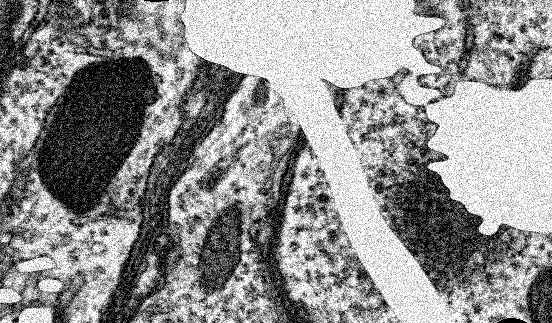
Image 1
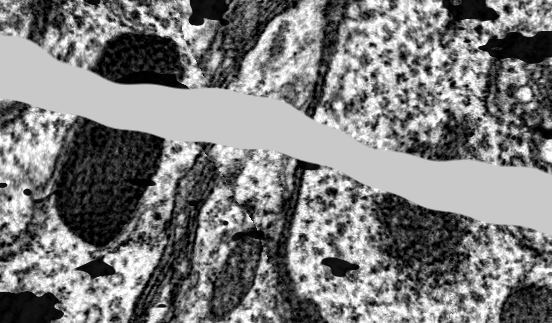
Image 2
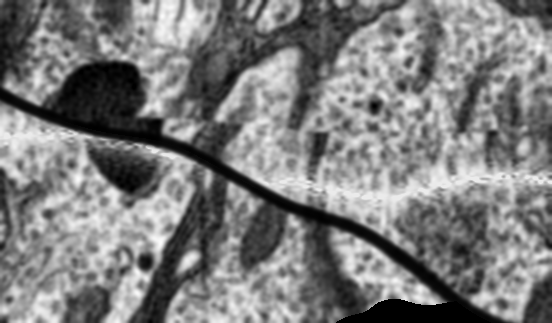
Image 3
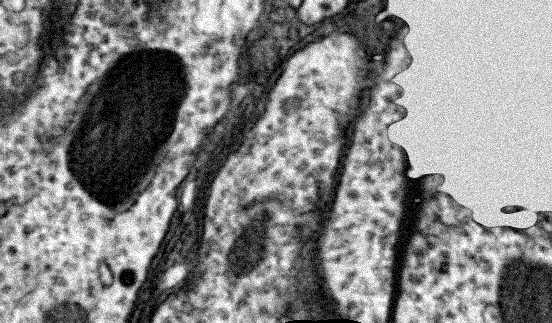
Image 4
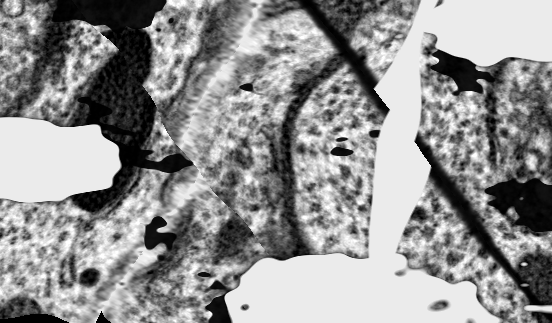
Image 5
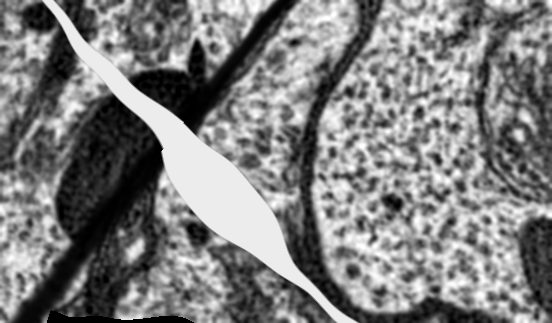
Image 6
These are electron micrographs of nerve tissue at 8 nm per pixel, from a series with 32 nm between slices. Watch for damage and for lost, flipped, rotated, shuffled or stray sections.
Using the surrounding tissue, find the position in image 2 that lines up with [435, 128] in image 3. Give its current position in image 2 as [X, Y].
[463, 80]

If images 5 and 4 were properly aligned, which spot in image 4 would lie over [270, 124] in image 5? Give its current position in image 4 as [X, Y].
[321, 168]

